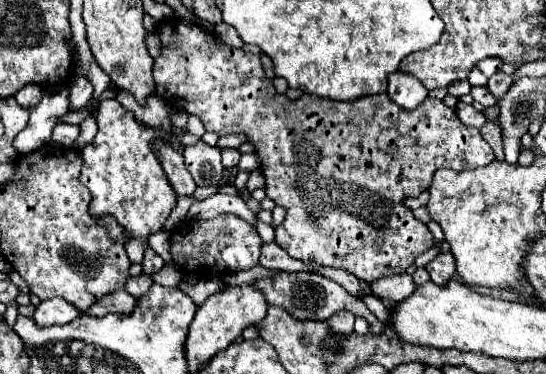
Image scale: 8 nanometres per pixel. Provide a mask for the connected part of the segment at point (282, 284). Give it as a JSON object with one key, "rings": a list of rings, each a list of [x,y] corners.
{"rings":[[[281,272],[281,274],[275,274],[271,278],[259,278],[253,284],[263,292],[263,296],[267,298],[269,304],[285,308],[291,316],[295,316],[299,320],[327,320],[329,316],[333,316],[339,310],[349,310],[355,316],[367,318],[373,334],[383,332],[386,326],[367,310],[367,306],[363,304],[361,298],[351,296],[337,282],[333,282],[321,274],[313,274],[313,272],[291,272],[291,274],[287,274],[287,272]]]}

